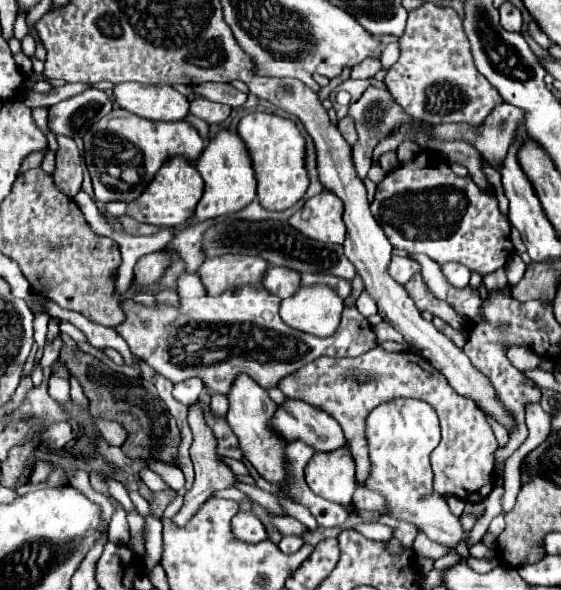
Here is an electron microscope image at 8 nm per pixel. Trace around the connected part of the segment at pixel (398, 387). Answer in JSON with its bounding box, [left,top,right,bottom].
[279,346,497,514]

